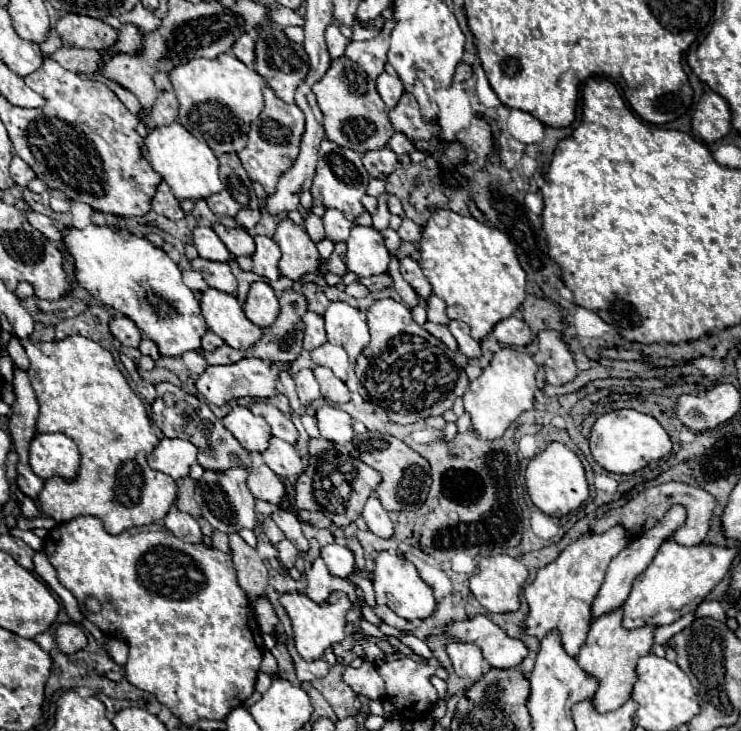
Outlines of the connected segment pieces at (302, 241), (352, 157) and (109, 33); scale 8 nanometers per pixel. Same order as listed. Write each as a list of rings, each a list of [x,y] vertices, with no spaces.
[[[285,217],[273,235],[273,241],[281,247],[279,273],[287,279],[301,279],[307,273],[317,271],[319,253],[315,243],[309,239],[307,231]]]
[[[329,139],[321,141],[319,153],[317,153],[317,171],[315,171],[313,185],[311,185],[313,199],[319,199],[329,209],[339,209],[347,219],[355,219],[359,213],[365,211],[361,205],[361,197],[365,195],[369,179],[371,177],[367,169],[363,167],[359,153],[339,147]]]
[[[65,13],[59,17],[55,31],[59,33],[65,47],[89,47],[99,49],[103,53],[103,61],[107,61],[113,53],[109,47],[117,41],[117,31],[93,17],[81,17],[75,13]]]

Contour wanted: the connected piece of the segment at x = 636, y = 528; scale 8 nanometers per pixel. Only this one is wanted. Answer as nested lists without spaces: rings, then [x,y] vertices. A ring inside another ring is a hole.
[[[677,481],[663,483],[663,485],[657,485],[657,487],[649,487],[643,493],[639,493],[639,497],[627,501],[623,507],[613,509],[607,517],[595,519],[595,525],[591,527],[591,533],[605,533],[611,527],[621,525],[629,539],[637,539],[637,537],[645,535],[653,525],[657,525],[657,521],[661,521],[661,517],[665,517],[665,513],[673,505],[685,505],[687,519],[685,519],[685,525],[681,525],[681,529],[677,529],[677,533],[673,533],[673,537],[669,537],[669,541],[677,541],[679,545],[699,545],[707,535],[709,519],[711,519],[713,509],[715,509],[715,499],[705,489],[685,485],[685,483],[677,483]]]

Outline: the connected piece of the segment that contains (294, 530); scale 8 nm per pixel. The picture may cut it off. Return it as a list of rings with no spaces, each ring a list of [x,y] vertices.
[[[279,509],[279,511],[271,513],[269,517],[271,517],[271,519],[277,523],[277,527],[285,533],[285,537],[291,539],[291,541],[297,545],[299,551],[307,551],[309,545],[307,545],[307,539],[303,537],[303,533],[301,533],[301,523],[299,523],[299,519],[297,519],[291,511]]]

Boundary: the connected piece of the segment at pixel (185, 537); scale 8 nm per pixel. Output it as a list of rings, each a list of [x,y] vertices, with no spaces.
[[[171,507],[171,511],[165,515],[163,523],[181,541],[187,541],[187,543],[203,541],[203,533],[199,529],[197,519],[185,511],[179,511],[177,507]]]

